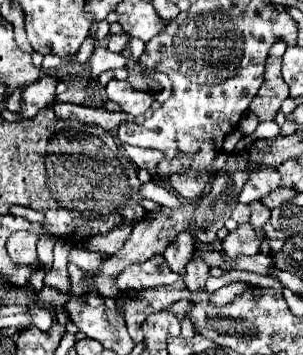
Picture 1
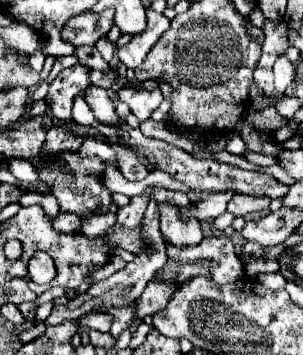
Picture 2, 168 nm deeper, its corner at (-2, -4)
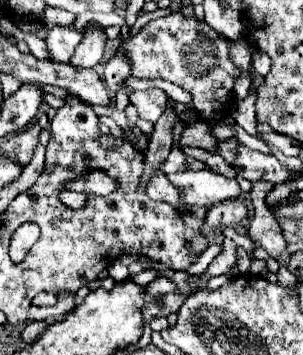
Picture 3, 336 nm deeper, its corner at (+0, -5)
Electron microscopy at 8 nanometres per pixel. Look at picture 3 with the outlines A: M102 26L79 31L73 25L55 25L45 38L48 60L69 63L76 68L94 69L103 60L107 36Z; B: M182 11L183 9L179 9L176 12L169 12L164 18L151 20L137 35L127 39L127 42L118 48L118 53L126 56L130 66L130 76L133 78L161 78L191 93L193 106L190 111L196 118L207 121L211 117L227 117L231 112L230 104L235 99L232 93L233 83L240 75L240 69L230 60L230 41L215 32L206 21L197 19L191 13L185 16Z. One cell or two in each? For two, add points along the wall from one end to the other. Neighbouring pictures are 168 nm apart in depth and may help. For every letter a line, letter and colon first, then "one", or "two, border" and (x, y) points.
A: two, border (84, 31), (80, 41), (74, 48), (69, 62)
B: one

